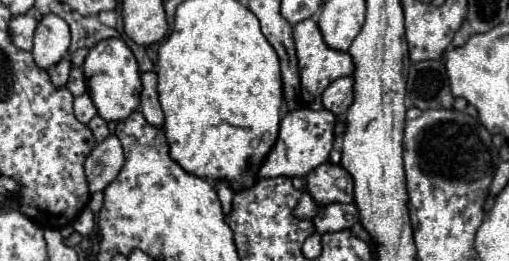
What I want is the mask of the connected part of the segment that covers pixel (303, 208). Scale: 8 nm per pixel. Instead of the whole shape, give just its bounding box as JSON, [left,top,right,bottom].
[295,192,321,218]

